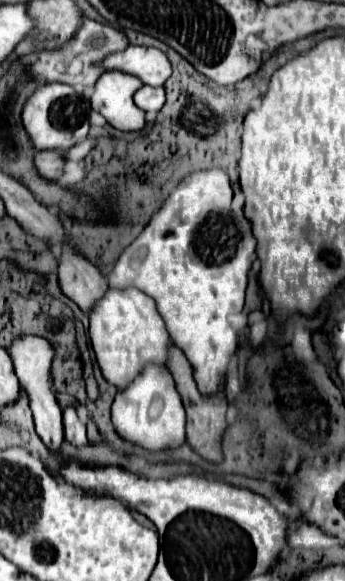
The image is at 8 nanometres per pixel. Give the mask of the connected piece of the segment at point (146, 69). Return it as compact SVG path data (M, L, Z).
M126 46L120 52L108 54L104 60L98 62L98 66L106 72L120 70L132 74L150 86L162 86L172 72L166 54L158 48L148 46Z

